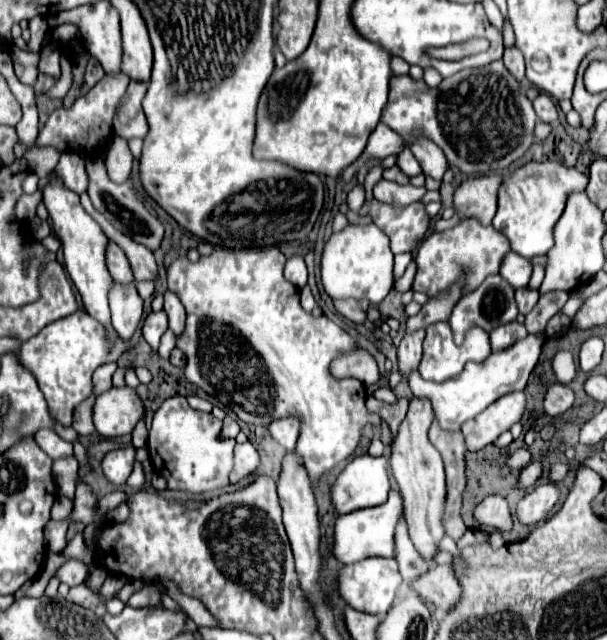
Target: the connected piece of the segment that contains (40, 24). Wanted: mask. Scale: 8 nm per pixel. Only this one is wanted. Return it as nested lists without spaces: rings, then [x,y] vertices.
[[[42,16],[32,18],[32,20],[30,20],[30,34],[32,34],[32,38],[30,38],[30,42],[28,42],[30,52],[38,54],[38,52],[40,52],[40,44],[42,44],[44,36],[48,34],[48,22],[46,22]]]

